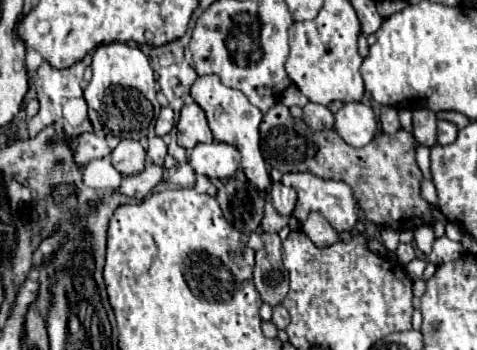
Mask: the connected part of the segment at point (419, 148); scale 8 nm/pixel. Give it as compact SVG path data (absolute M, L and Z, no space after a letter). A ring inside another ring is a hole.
M416 141L415 152L416 152L416 155L415 155L416 162L423 174L423 177L431 180L432 174L430 171L430 151L429 149L425 147L423 144L420 144L418 141Z

